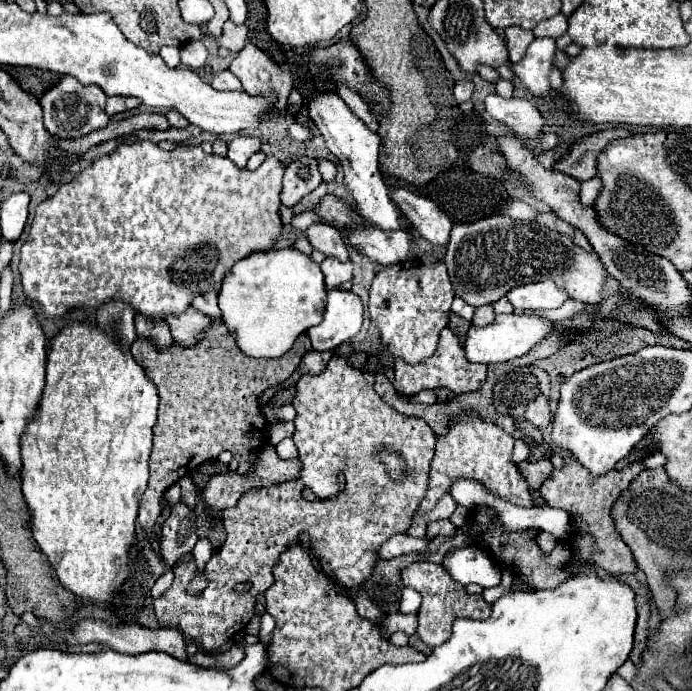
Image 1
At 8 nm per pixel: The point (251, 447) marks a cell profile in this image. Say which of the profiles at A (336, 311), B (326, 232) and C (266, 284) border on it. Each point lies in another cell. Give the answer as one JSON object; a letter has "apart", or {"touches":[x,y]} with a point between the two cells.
{"A":{"touches":[309,339]},"B":"apart","C":{"touches":[252,356]}}

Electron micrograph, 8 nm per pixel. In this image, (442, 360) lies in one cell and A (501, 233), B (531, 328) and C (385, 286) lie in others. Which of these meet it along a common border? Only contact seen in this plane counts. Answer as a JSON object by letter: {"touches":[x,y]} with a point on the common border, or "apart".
{"A":"apart","B":{"touches":[470,360]},"C":{"touches":[427,357]}}

